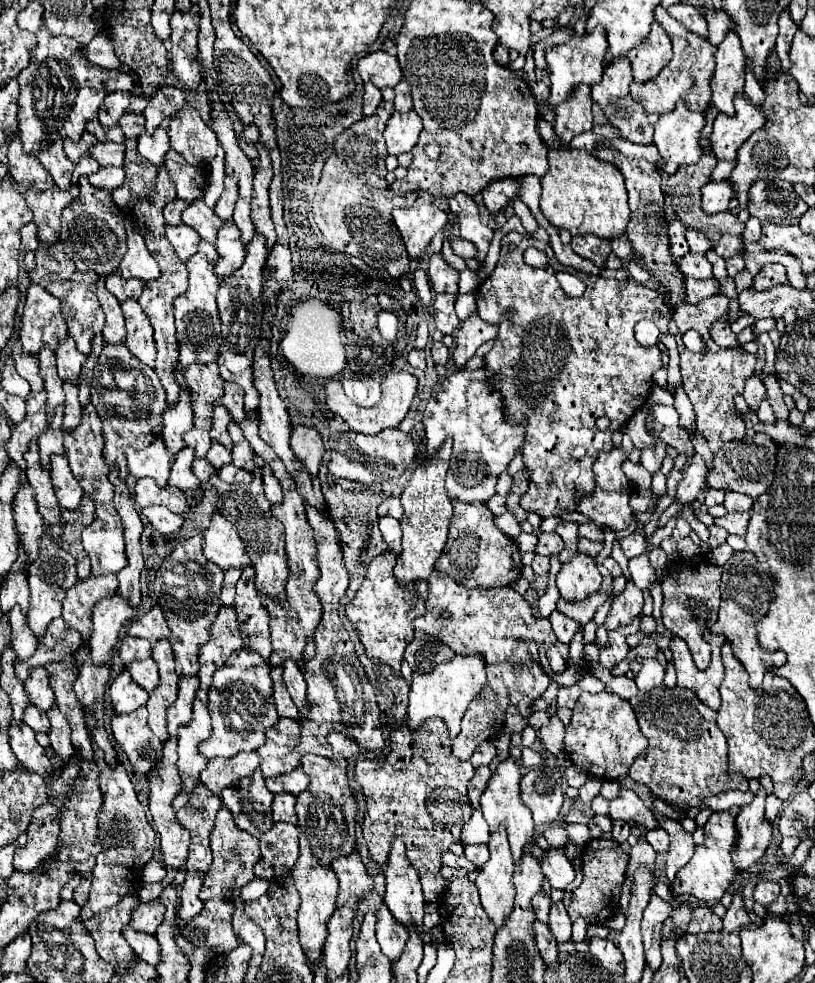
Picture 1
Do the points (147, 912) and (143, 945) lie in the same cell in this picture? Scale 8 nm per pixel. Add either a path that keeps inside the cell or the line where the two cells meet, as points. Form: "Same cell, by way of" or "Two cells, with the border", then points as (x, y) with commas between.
Two cells, with the border (130, 925), (136, 931), (141, 931), (142, 933), (155, 935)

